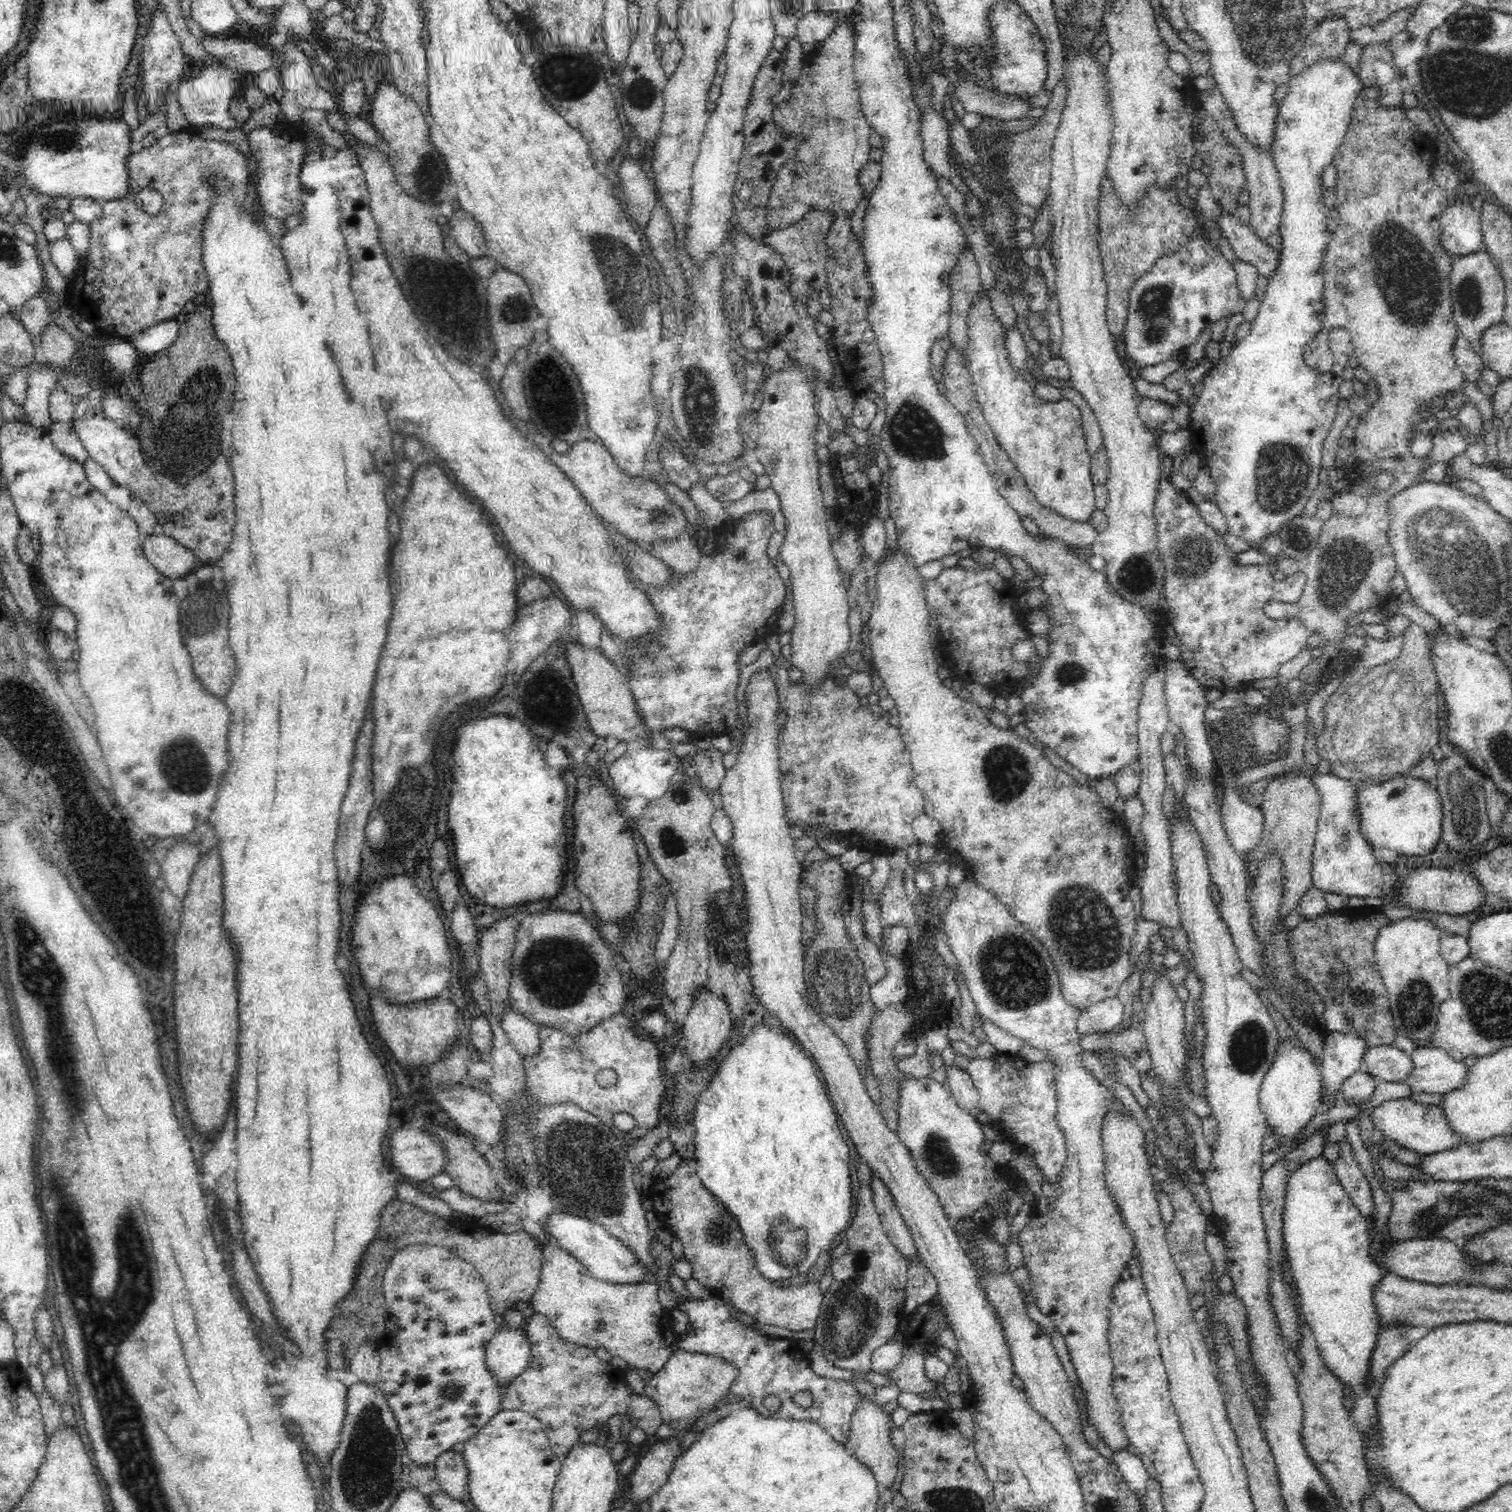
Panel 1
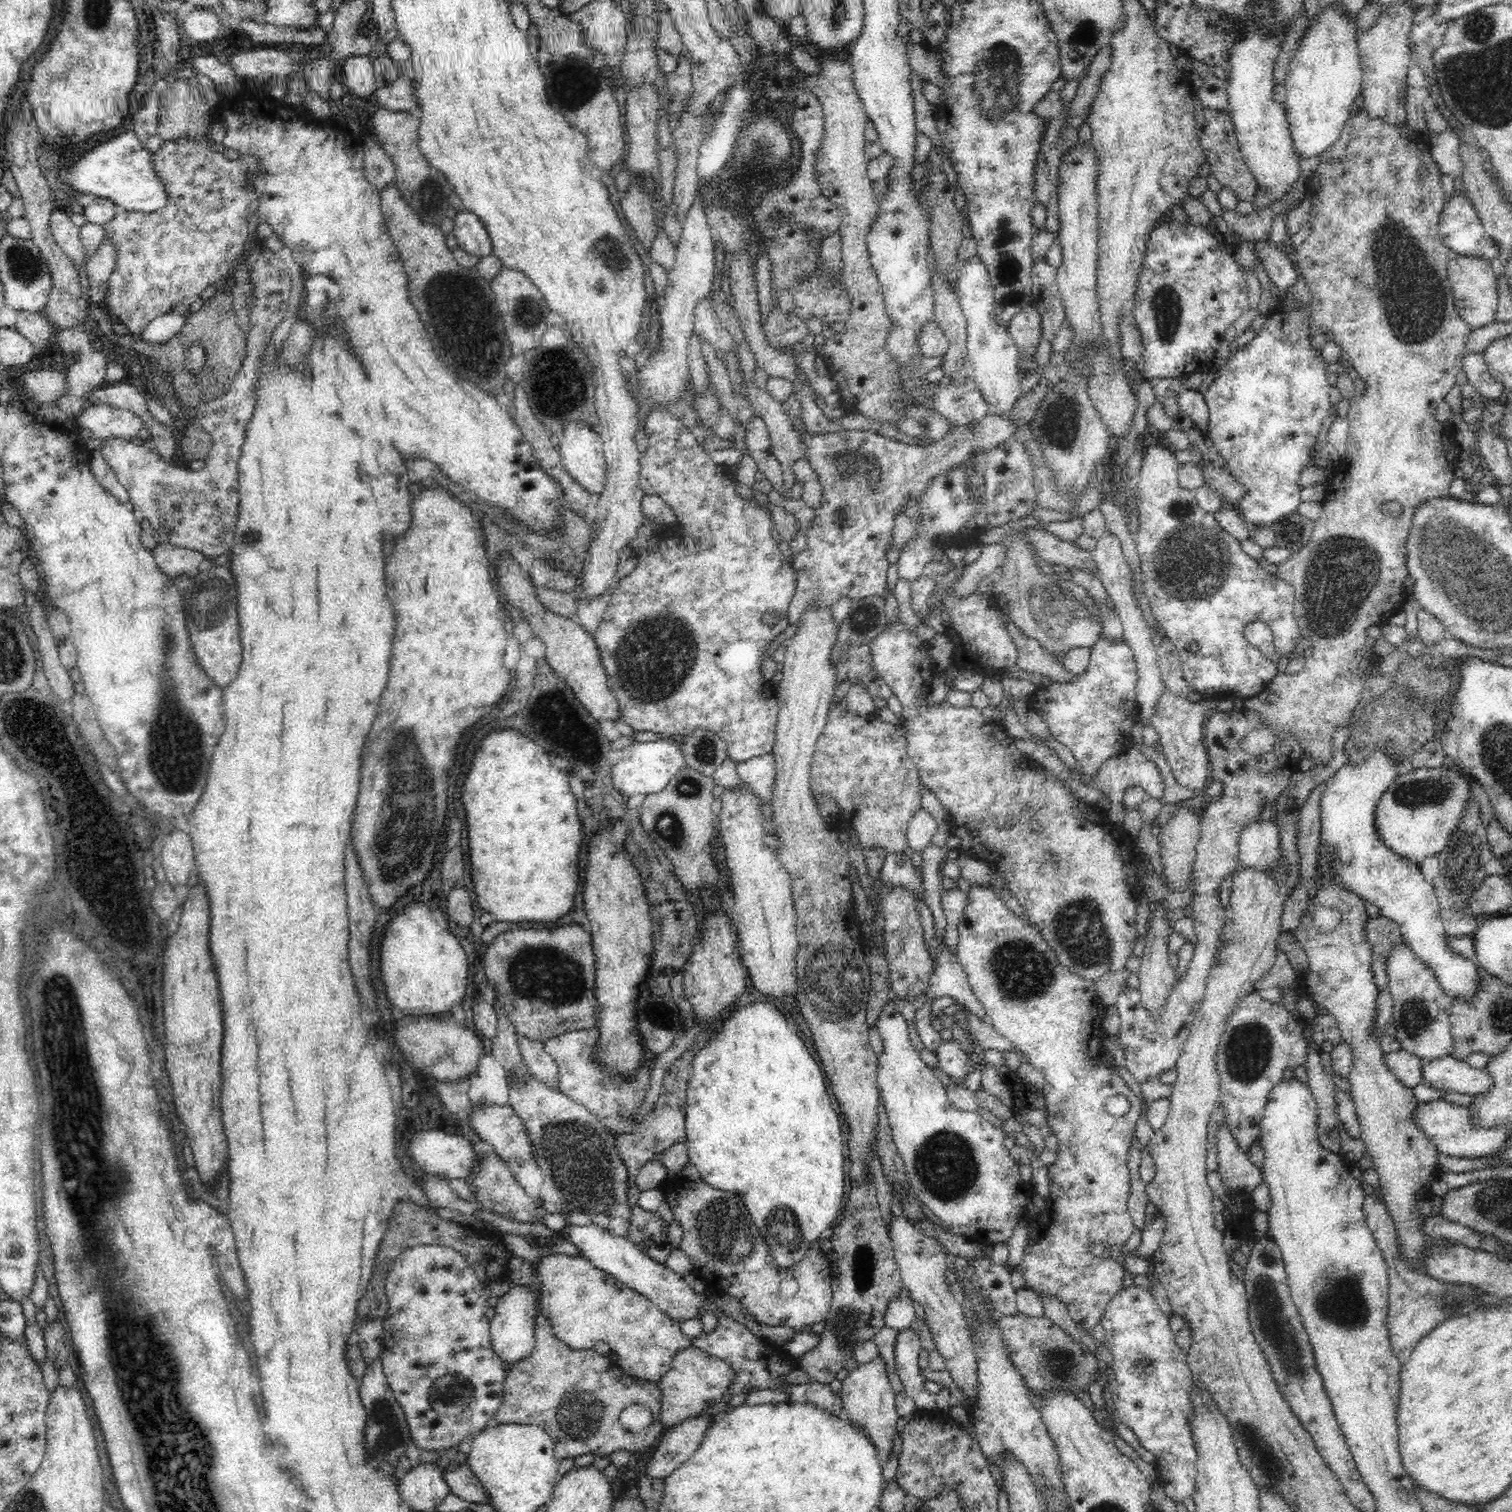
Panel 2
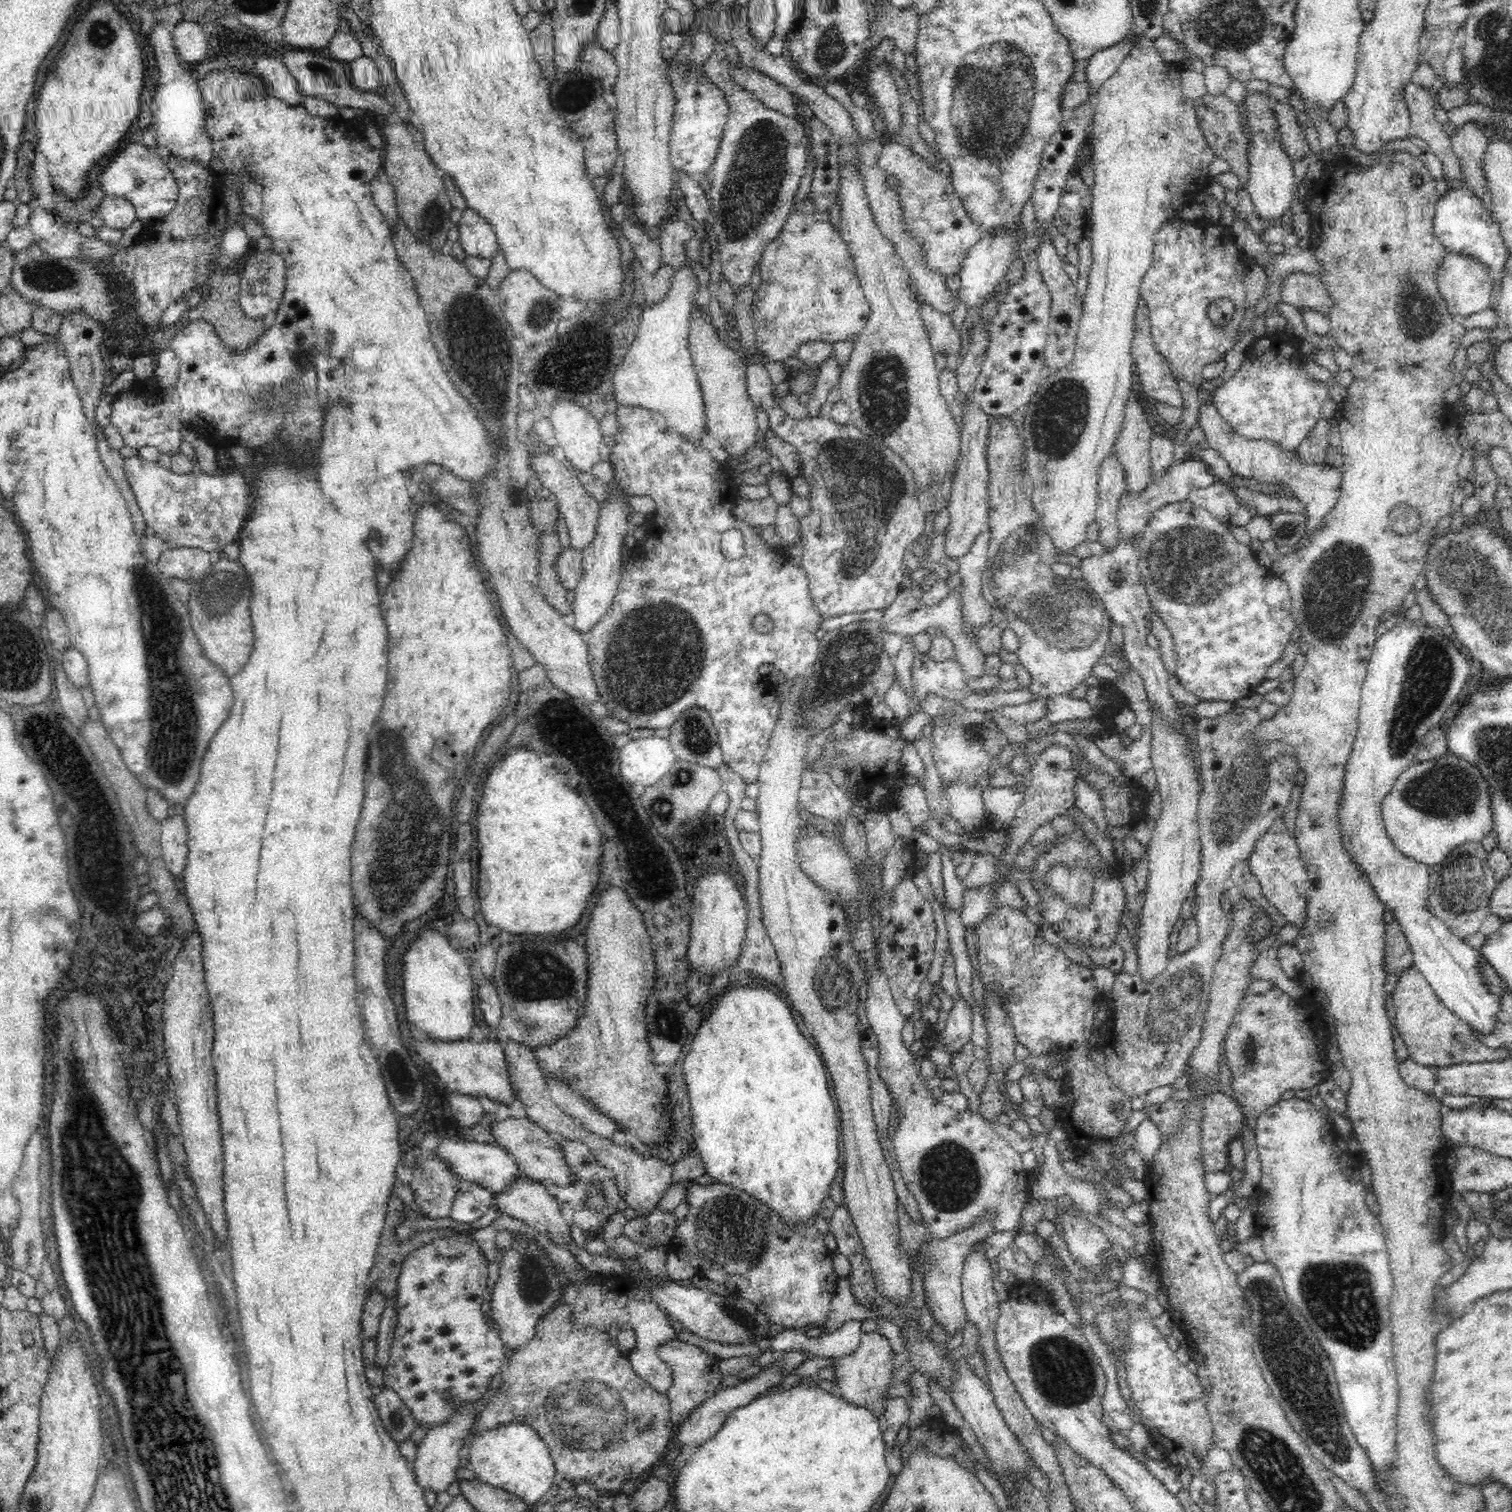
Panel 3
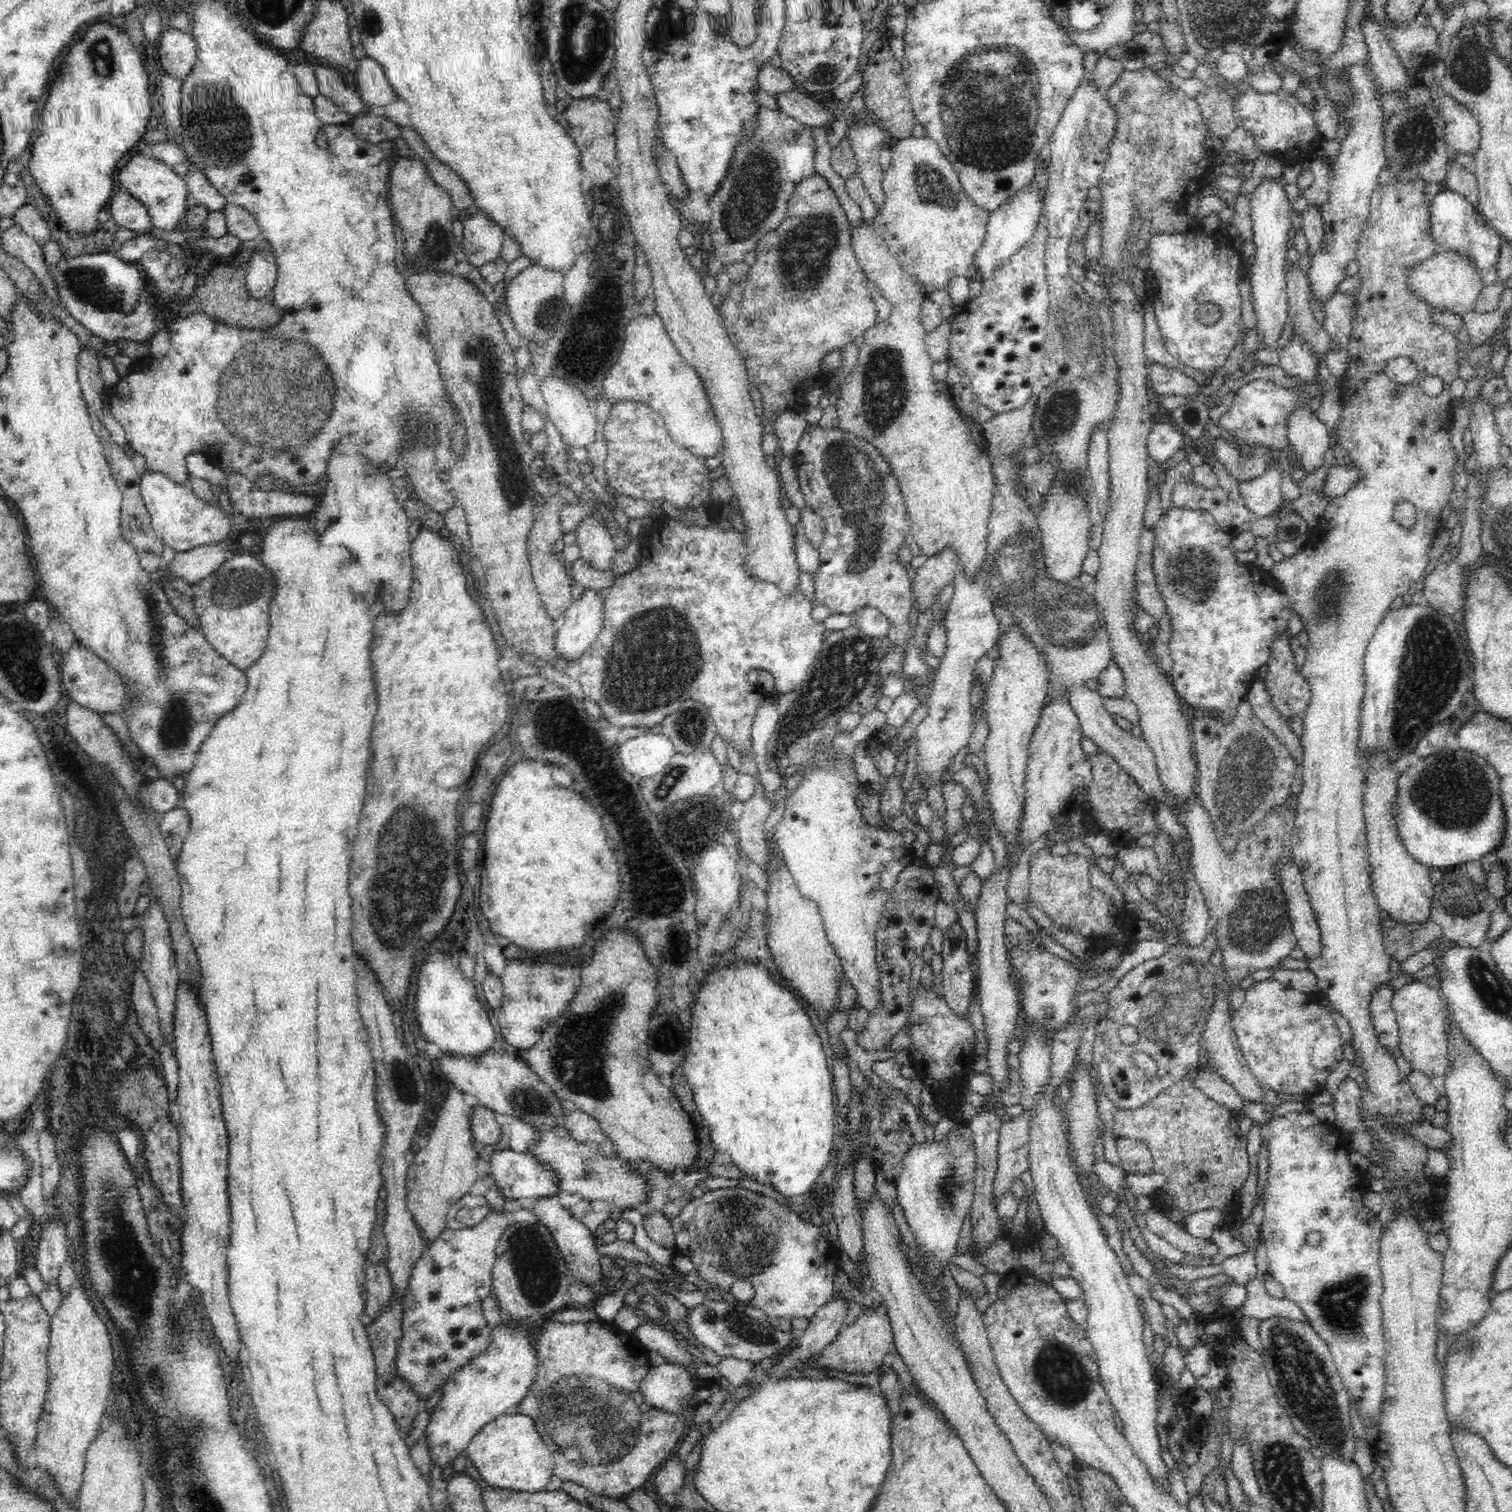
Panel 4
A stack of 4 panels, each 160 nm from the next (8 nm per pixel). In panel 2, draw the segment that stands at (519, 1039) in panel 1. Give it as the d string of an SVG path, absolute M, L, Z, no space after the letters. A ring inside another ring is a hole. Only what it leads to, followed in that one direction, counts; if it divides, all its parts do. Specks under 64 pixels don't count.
M518 1040L519 1051L529 1072L534 1078L544 1082L550 1089L558 1091L557 1064L545 1049L543 1041Z

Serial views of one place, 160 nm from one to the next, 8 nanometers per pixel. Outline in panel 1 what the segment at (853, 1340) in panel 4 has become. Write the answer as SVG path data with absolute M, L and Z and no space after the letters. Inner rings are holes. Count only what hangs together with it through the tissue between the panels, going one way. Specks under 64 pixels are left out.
M864 1398L864 1404L855 1406L854 1414L851 1415L847 1445L851 1446L857 1458L868 1463L868 1467L873 1471L880 1489L892 1486L894 1478L896 1478L899 1453L893 1447L892 1437L890 1437L892 1436L892 1428L891 1416L884 1414L872 1400Z

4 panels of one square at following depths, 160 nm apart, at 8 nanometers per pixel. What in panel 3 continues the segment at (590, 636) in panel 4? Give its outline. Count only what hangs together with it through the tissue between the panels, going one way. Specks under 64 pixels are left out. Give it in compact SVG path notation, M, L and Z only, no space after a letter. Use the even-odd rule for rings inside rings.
M612 480L606 490L605 502L599 506L596 532L592 544L583 552L583 573L580 582L575 587L576 600L572 602L572 611L576 614L573 628L575 632L586 633L592 630L597 622L607 613L613 603L618 582L620 582L620 568L622 568L622 545L626 534L633 533L633 527L628 523L632 507L628 505L629 494L618 488L618 481Z

